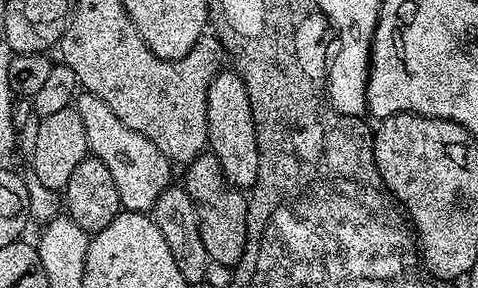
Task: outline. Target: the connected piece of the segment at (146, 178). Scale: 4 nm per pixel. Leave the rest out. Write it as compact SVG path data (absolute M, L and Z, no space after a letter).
M87 92L77 93L74 108L78 116L82 116L82 125L86 127L86 140L91 157L102 160L106 168L110 168L110 176L114 176L114 185L118 188L120 205L125 210L148 212L155 207L156 201L173 185L173 163L146 136L134 132L118 116L114 116L114 108L106 104L106 100L98 100L98 96Z

